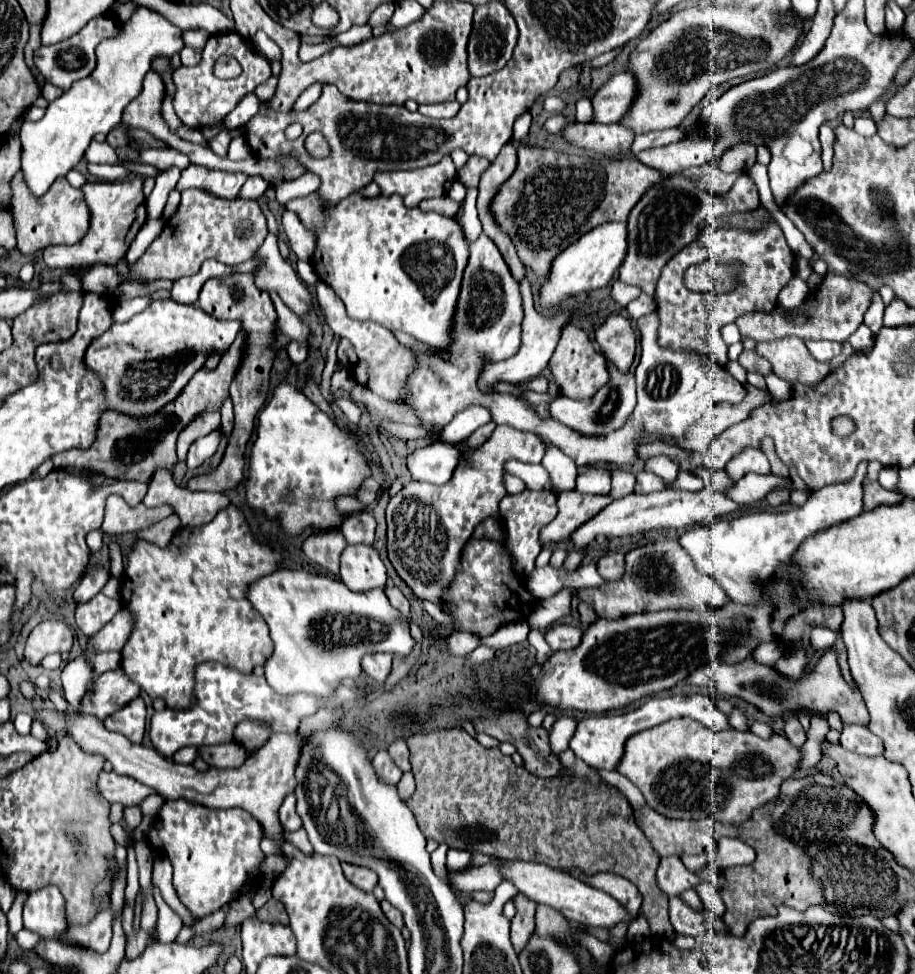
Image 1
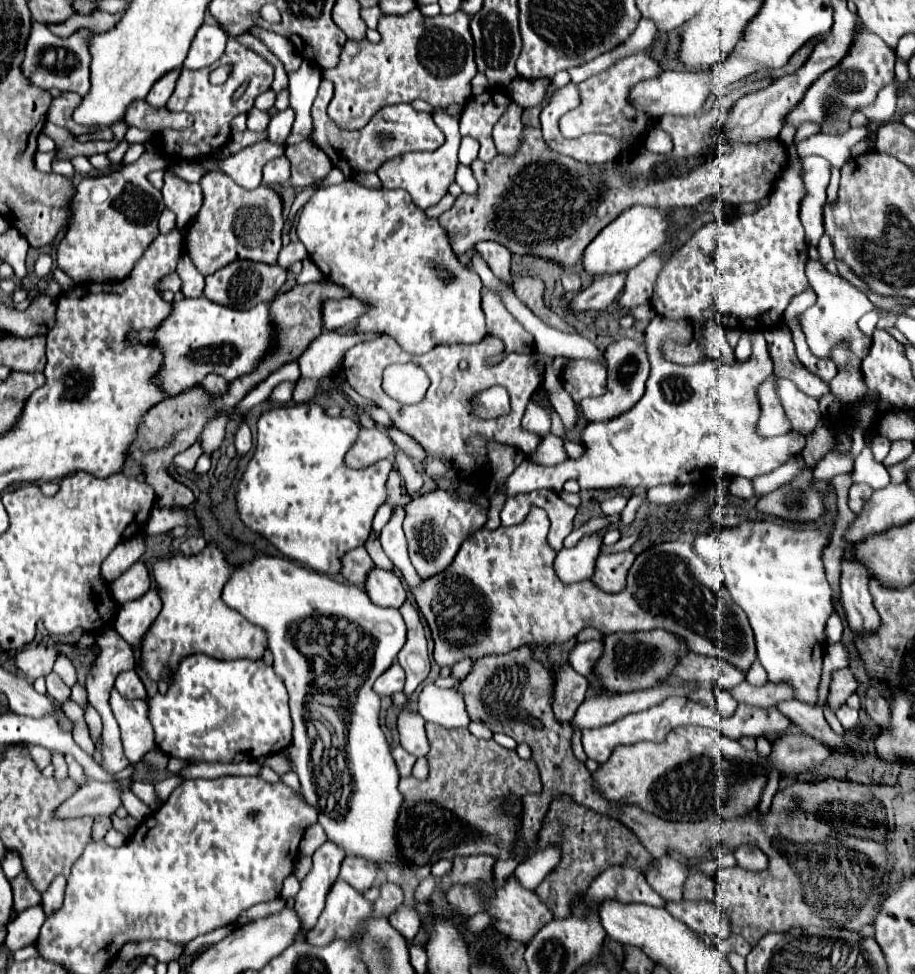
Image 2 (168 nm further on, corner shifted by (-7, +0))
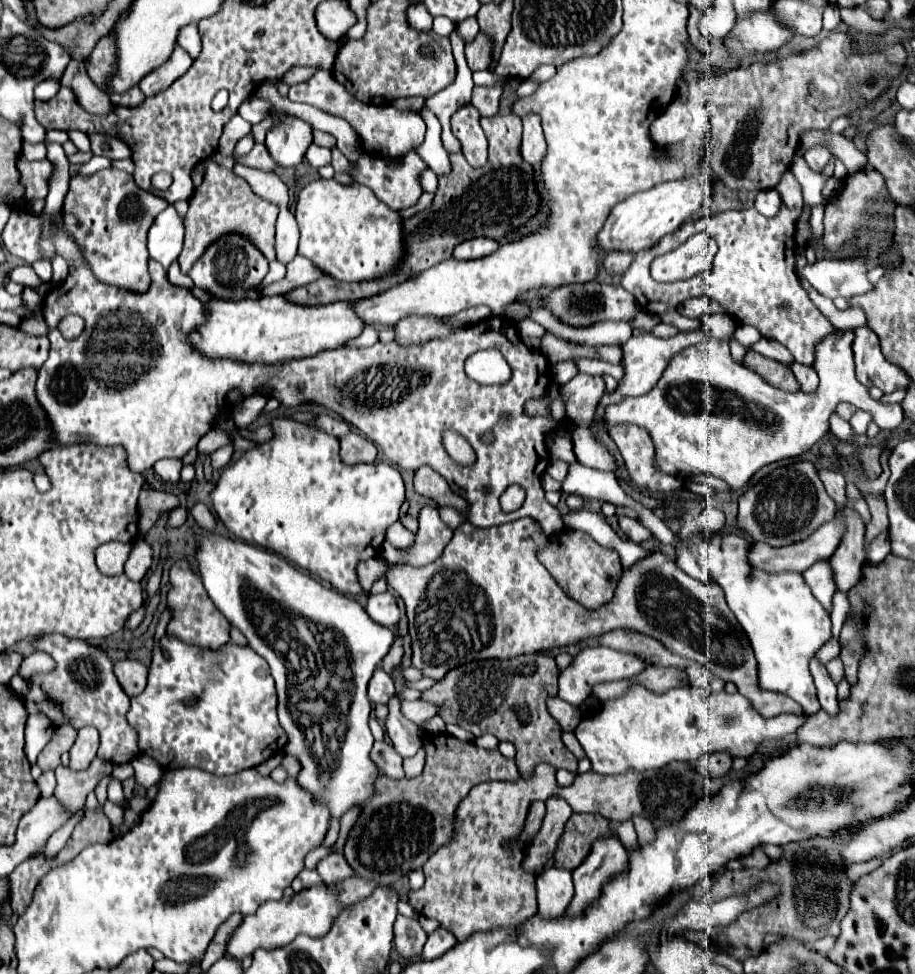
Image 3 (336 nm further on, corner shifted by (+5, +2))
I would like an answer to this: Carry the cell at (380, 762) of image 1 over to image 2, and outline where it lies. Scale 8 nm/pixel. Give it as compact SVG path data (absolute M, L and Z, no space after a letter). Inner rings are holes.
M402 746L392 748L392 756L394 756L396 764L398 764L398 772L400 772L400 776L410 776L416 758L414 758L412 754L408 754L406 750L402 750Z

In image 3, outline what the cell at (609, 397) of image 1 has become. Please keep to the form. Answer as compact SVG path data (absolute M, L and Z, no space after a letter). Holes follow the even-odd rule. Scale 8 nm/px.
M704 328L702 332L680 332L678 336L668 338L668 340L666 340L666 338L656 338L656 336L650 334L650 332L632 336L626 344L622 344L622 370L624 370L624 376L622 376L622 380L618 382L618 386L616 386L614 392L604 392L604 396L600 398L598 406L606 408L606 406L610 406L610 404L622 402L622 400L628 398L628 396L642 396L642 394L646 394L646 392L654 386L654 380L658 380L658 376L662 374L662 368L666 368L668 358L670 358L674 352L680 352L682 348L694 346L694 344L702 342L704 338L706 338L706 328Z

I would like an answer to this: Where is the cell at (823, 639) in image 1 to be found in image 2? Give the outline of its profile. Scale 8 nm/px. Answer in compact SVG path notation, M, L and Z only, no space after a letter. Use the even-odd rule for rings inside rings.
M834 612L834 614L832 614L832 618L830 618L830 620L828 620L828 624L826 624L826 632L828 632L826 636L830 638L828 642L830 642L830 644L838 642L838 640L842 638L842 630L844 630L844 626L842 626L842 618Z

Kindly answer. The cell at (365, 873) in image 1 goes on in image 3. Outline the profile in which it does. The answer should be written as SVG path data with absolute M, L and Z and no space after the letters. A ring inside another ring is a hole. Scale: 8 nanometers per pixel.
M340 852L322 858L322 860L318 862L318 868L316 868L316 870L318 870L318 874L322 876L322 880L324 880L328 886L338 884L338 882L342 882L342 880L354 876L354 870L350 868L350 864L346 862L346 858L344 858Z

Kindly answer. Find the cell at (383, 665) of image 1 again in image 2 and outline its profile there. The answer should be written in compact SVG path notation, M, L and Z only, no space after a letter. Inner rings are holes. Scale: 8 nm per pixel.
M394 662L376 682L374 682L374 692L380 696L392 696L394 692L400 692L404 688L404 670Z

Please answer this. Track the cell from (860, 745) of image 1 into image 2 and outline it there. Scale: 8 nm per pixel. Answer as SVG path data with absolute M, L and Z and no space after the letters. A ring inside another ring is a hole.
M842 704L842 706L836 710L836 716L838 716L838 720L842 722L844 730L852 730L852 728L858 724L858 710L854 710L854 708L846 706L846 704Z

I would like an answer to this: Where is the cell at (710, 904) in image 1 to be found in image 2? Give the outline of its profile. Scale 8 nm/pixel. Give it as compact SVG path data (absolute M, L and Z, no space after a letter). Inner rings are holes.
M706 900L698 902L668 902L666 910L688 924L701 937L716 935L721 938L730 936L730 923L719 908Z

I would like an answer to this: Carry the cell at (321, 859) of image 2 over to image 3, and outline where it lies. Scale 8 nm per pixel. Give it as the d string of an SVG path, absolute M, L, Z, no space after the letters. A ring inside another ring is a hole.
M352 808L350 812L346 812L346 814L340 818L340 832L338 832L338 840L336 840L336 842L334 842L334 846L332 846L332 852L336 852L338 848L342 848L342 846L344 846L346 836L348 836L350 828L354 826L356 818L358 818L358 808Z

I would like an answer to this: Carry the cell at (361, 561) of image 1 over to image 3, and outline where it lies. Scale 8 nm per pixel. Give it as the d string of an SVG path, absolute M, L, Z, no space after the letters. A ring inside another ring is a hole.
M380 592L380 594L368 594L368 604L366 612L372 616L374 622L396 628L400 620L400 608L396 604L396 598L390 592Z

